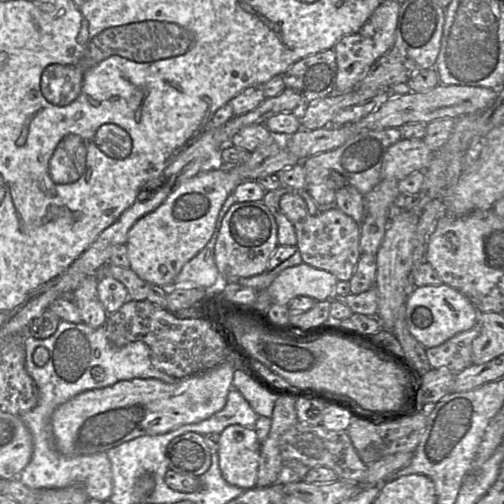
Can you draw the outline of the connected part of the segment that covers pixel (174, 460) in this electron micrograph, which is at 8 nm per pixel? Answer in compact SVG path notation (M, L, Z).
M188 432L170 441L166 448L169 470L201 476L211 466L211 453L201 434Z

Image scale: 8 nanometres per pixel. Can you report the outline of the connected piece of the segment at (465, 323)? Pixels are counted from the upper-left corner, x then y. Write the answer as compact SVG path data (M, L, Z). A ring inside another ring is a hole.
M448 284L414 287L406 300L406 323L410 334L424 347L439 346L478 323L479 311L461 292Z

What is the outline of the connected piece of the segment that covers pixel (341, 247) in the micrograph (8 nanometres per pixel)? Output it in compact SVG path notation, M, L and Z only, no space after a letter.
M293 194L283 195L279 200L279 206L295 229L296 247L300 252L302 262L330 272L339 281L349 282L362 254L359 246L361 224L337 207L310 215L304 201Z

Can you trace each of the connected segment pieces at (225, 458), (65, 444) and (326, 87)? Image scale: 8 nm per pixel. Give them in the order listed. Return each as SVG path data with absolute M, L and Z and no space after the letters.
M230 425L219 434L217 451L224 480L244 490L256 486L260 442L253 429Z
M223 361L209 371L174 383L136 378L82 392L60 405L52 415L56 448L65 456L105 453L140 436L165 434L182 425L199 423L224 408L234 371L231 363Z
M328 49L295 62L282 76L285 87L298 93L307 104L334 93L336 73L336 54L334 49Z

